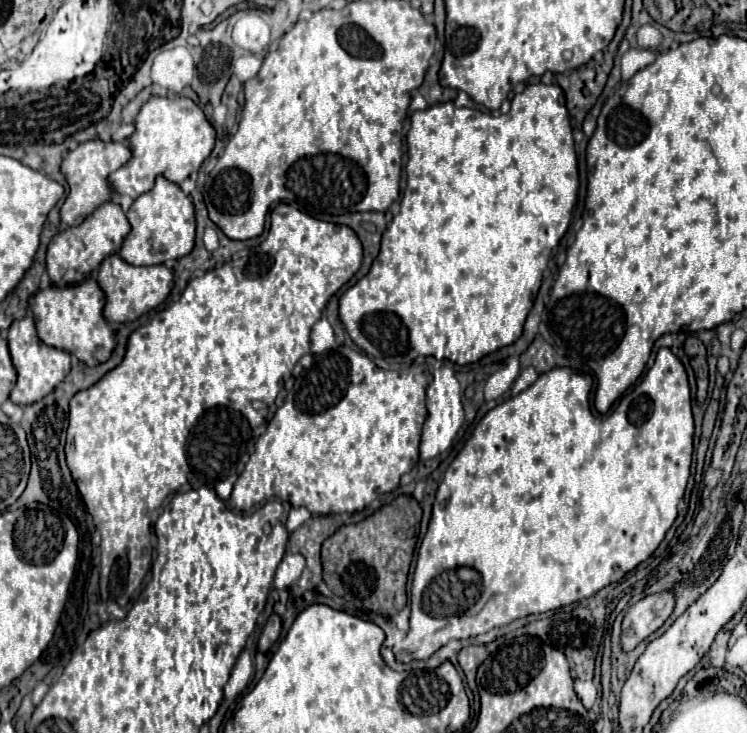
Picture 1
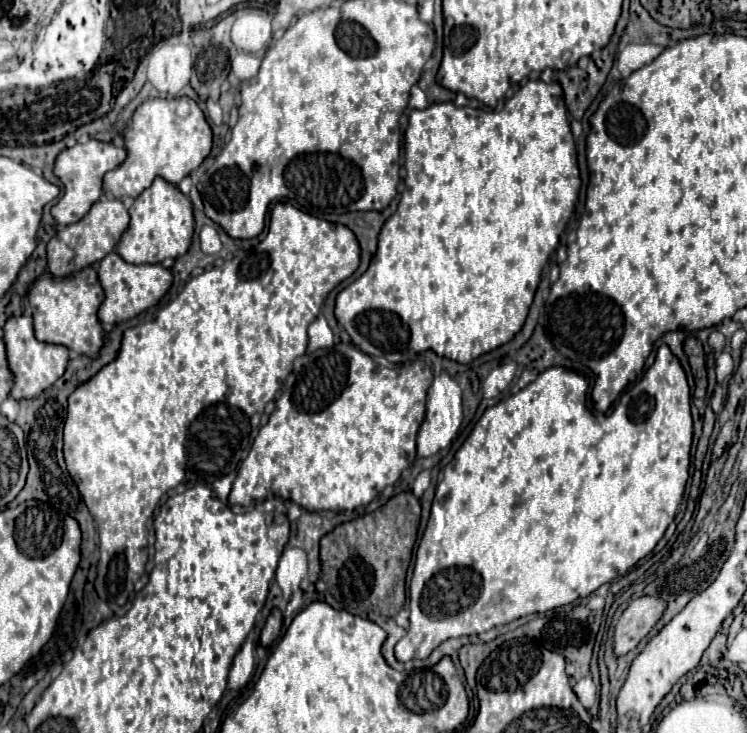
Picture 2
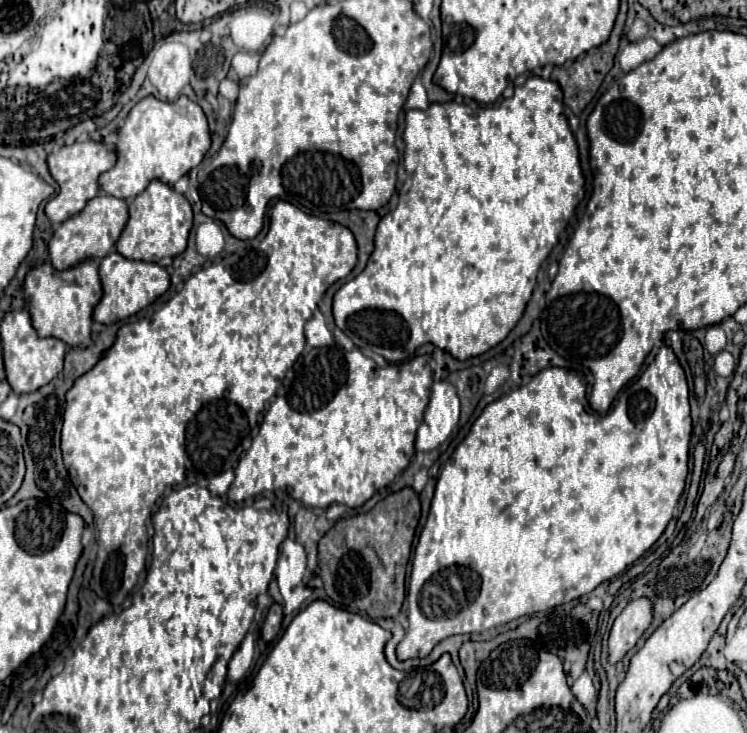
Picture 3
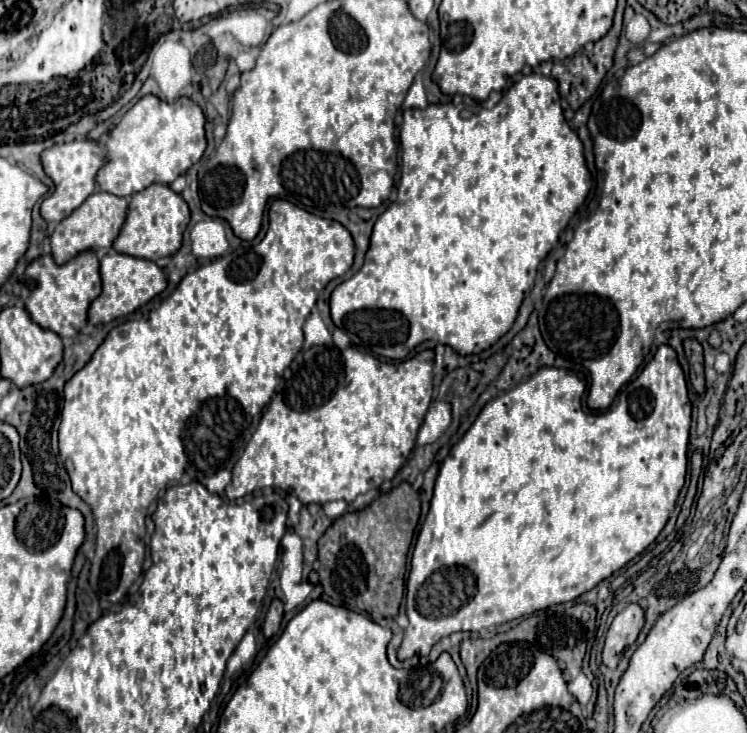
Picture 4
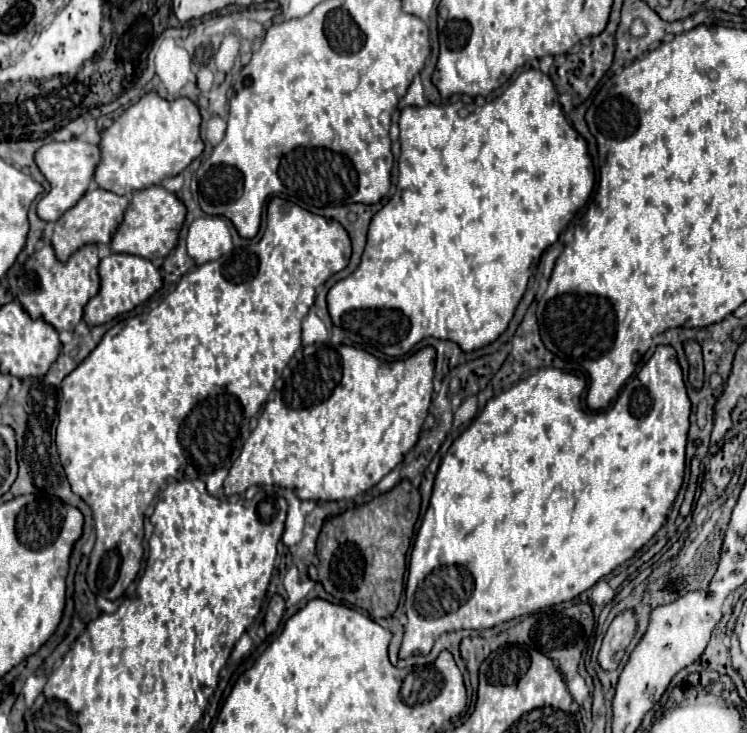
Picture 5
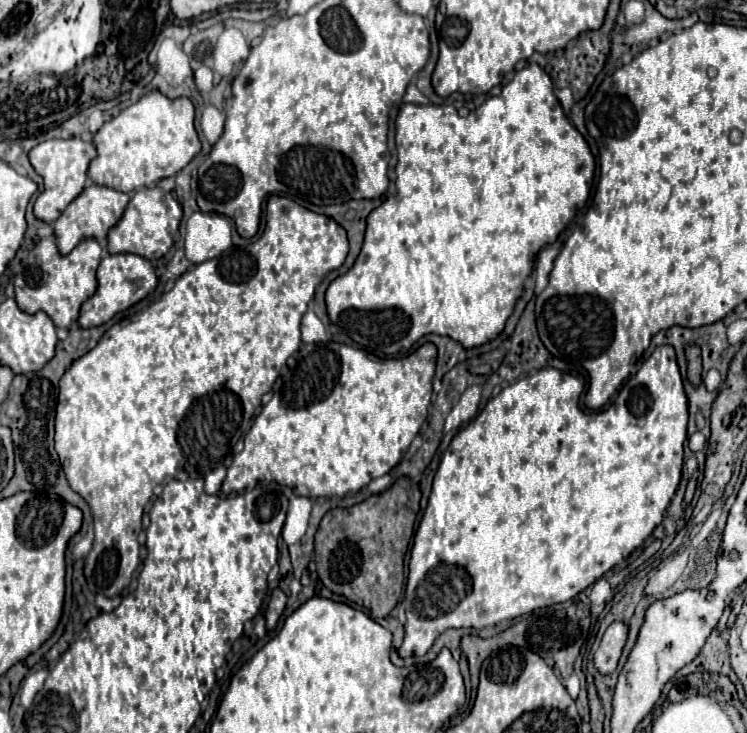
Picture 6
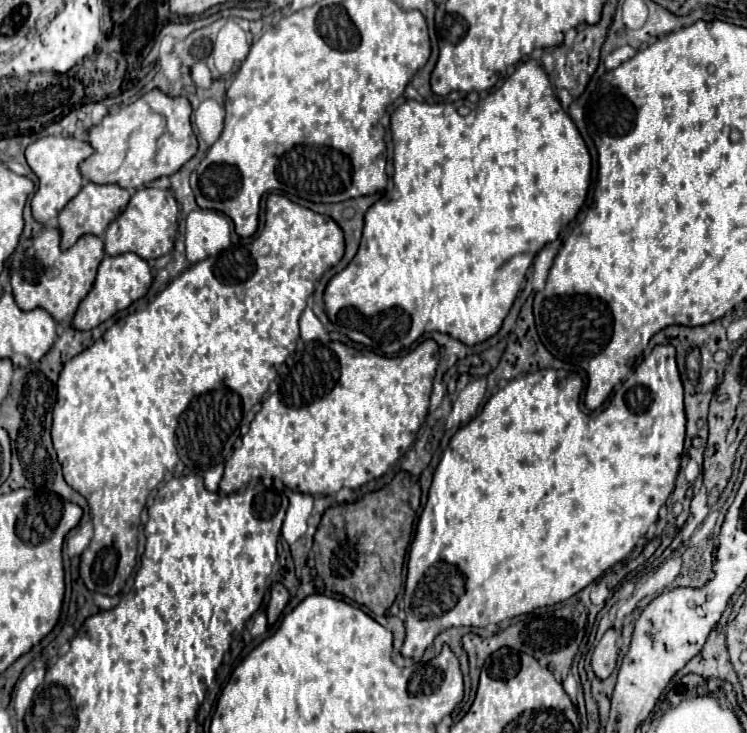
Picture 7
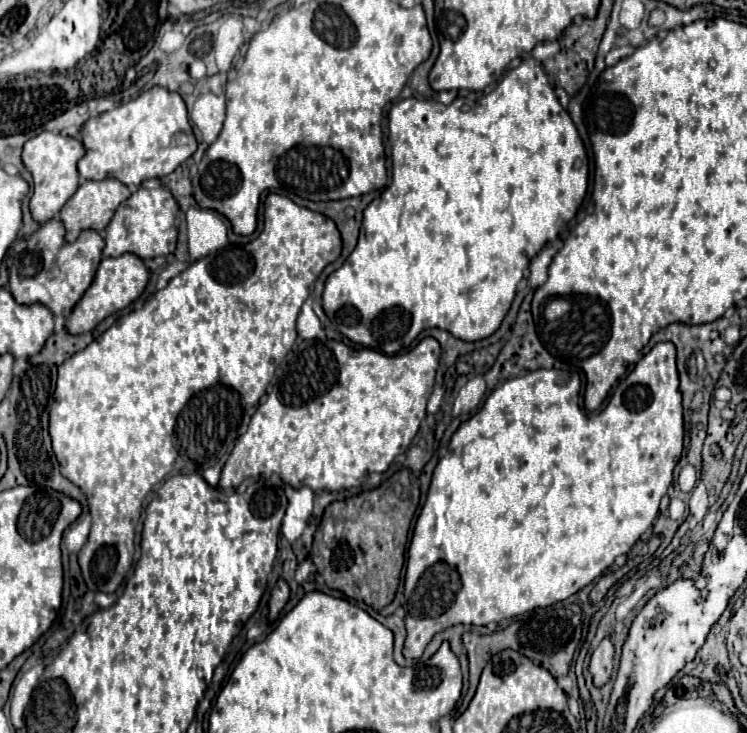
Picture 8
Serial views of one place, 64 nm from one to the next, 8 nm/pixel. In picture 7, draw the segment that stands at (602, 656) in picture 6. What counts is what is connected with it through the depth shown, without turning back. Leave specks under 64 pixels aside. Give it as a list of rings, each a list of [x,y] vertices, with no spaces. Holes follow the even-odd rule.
[[[610,628],[602,640],[598,642],[594,654],[592,654],[592,670],[596,672],[596,676],[600,680],[608,678],[616,666],[616,658],[618,658],[618,646],[616,646],[616,640],[618,640],[620,632],[616,628]]]

